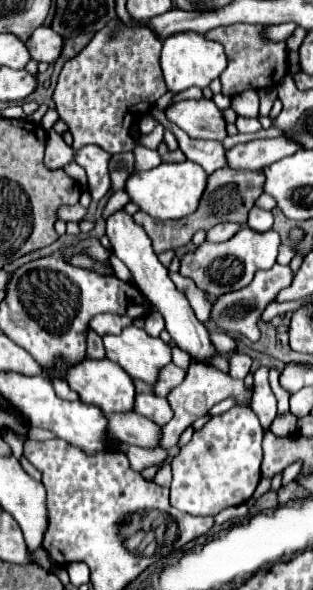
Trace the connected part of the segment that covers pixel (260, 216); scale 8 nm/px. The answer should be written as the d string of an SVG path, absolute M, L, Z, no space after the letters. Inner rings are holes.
M252 207L250 209L250 215L248 215L248 227L258 231L258 233L264 233L268 229L272 229L272 223L274 223L274 217L270 211L266 209L260 209L260 207Z

